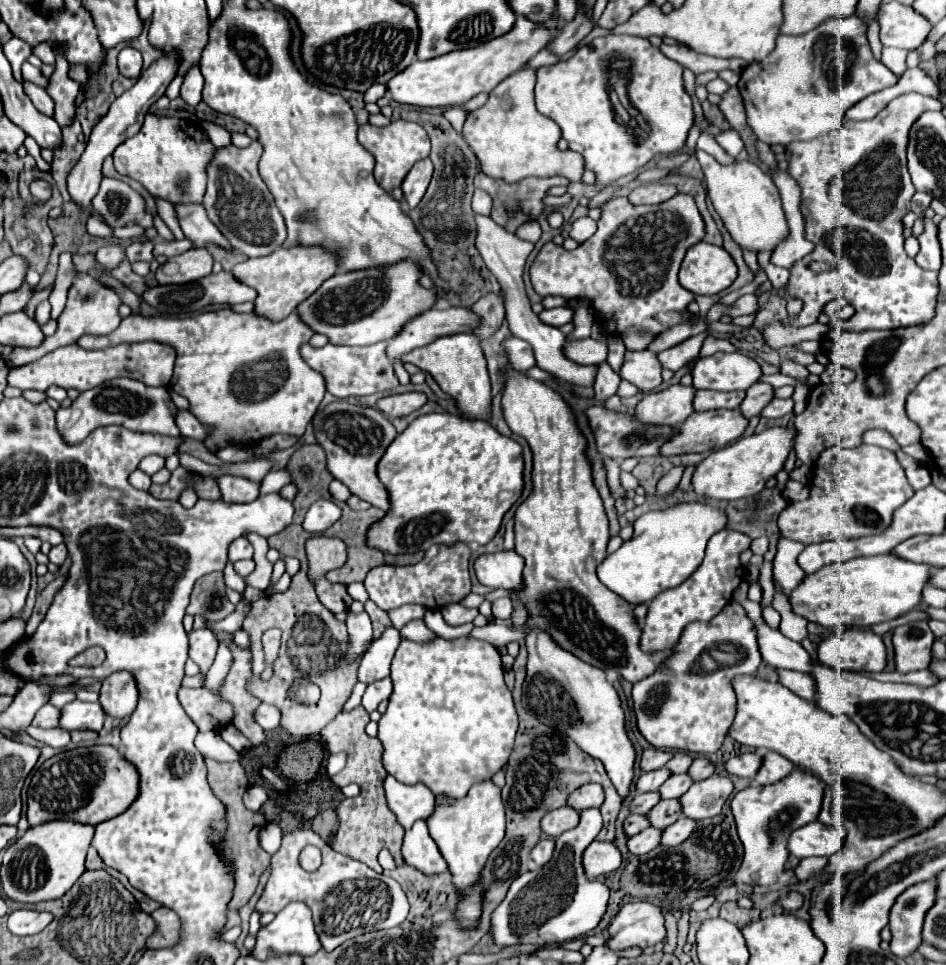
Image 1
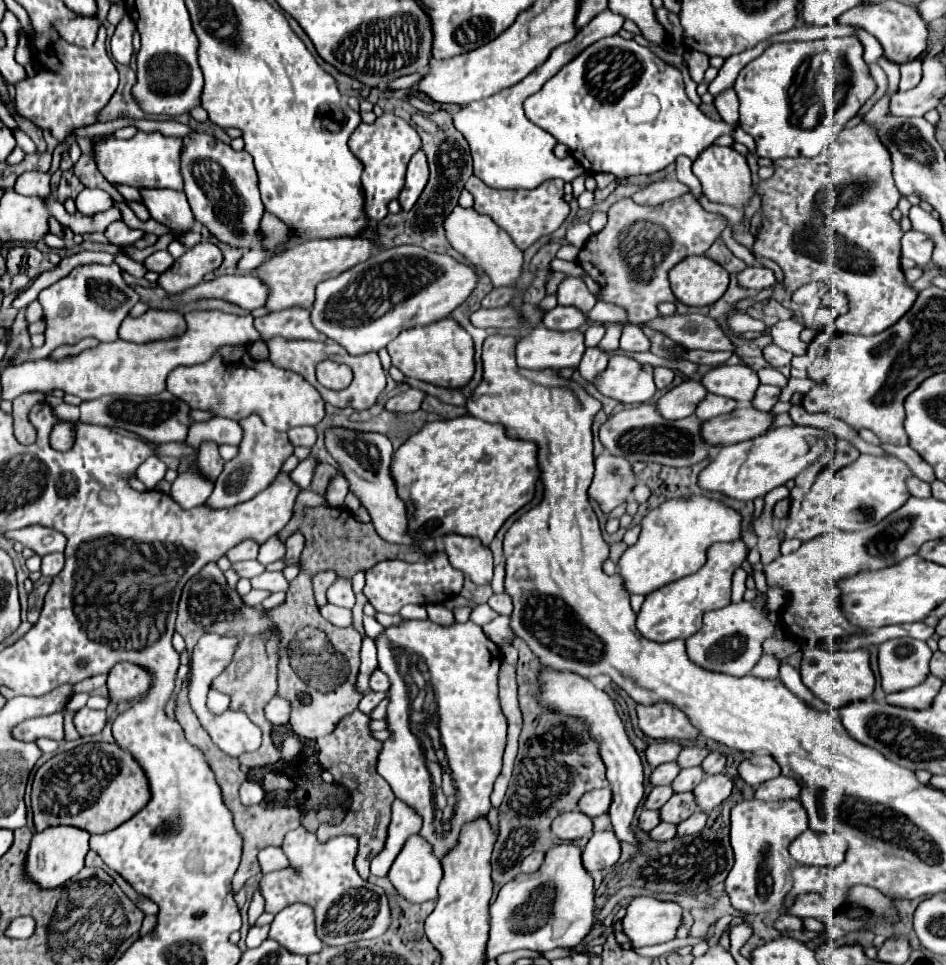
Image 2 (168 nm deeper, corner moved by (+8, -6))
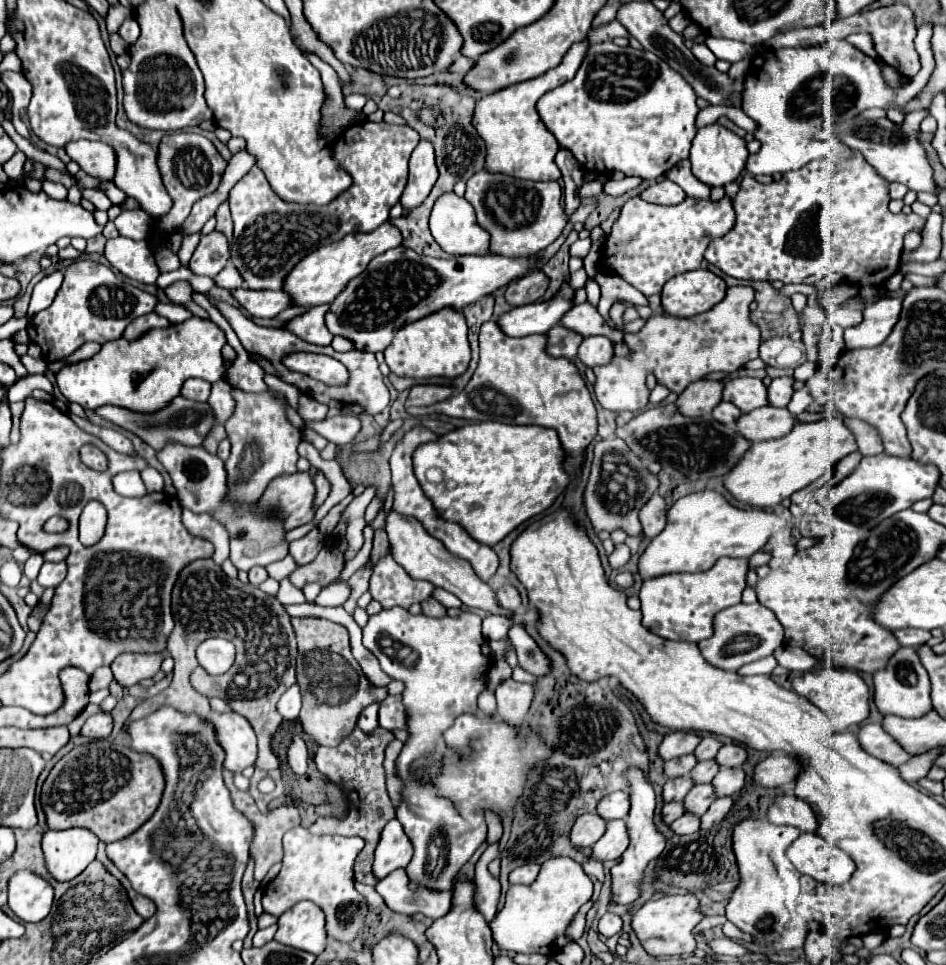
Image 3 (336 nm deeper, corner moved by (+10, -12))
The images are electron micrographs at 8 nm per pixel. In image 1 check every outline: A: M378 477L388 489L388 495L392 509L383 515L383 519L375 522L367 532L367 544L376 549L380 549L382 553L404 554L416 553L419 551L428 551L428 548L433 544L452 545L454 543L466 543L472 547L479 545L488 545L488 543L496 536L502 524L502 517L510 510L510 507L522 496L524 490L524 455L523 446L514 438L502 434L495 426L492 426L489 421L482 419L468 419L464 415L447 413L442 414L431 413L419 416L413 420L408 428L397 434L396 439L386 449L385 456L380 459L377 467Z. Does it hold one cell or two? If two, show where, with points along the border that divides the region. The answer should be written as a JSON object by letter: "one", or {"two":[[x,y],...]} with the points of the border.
{"A":"one"}

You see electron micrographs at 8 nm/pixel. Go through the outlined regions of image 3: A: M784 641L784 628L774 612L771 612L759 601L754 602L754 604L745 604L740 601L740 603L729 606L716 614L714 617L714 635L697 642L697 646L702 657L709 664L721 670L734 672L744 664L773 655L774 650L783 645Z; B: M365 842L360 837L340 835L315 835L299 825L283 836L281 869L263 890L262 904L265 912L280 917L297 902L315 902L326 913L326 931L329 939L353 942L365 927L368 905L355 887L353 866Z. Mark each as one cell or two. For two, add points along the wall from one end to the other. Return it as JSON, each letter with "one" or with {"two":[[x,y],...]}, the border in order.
{"A":"one","B":"one"}

